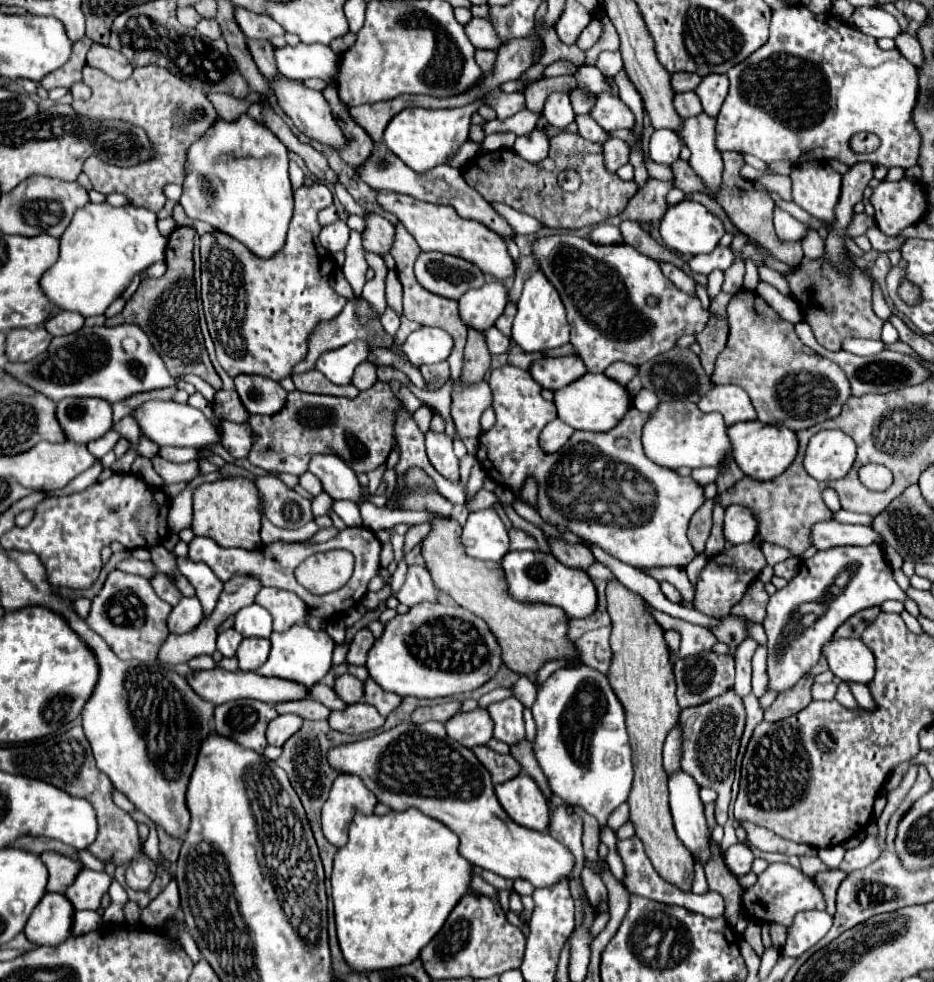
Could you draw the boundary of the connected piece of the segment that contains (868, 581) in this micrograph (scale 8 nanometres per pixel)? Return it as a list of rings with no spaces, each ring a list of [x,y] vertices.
[[[838,546],[830,550],[816,552],[812,558],[802,560],[802,566],[798,574],[788,582],[786,588],[778,590],[774,596],[770,596],[768,602],[768,616],[764,620],[764,630],[768,636],[768,676],[770,676],[770,690],[784,692],[790,686],[794,686],[820,658],[822,646],[832,638],[836,628],[848,620],[852,614],[880,606],[884,600],[902,600],[912,602],[906,598],[904,590],[896,584],[892,578],[892,568],[888,566],[882,548],[880,546]]]

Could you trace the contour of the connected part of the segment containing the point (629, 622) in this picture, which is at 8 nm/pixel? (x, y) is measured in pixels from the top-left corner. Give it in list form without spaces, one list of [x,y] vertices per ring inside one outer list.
[[[610,580],[606,596],[608,614],[612,618],[612,662],[606,676],[626,714],[626,730],[634,764],[634,782],[628,796],[630,822],[634,824],[636,836],[642,840],[656,872],[682,892],[690,892],[694,880],[694,858],[674,834],[668,806],[666,772],[662,768],[662,746],[668,732],[676,726],[680,714],[672,672],[674,664],[670,662],[672,652],[664,640],[664,628],[654,620],[640,594],[634,594],[618,580]]]

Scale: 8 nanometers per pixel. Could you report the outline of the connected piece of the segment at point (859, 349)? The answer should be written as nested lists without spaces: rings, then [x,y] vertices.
[[[846,338],[842,342],[842,350],[852,352],[856,356],[870,356],[880,350],[884,350],[884,344],[880,340],[864,340],[864,338]]]

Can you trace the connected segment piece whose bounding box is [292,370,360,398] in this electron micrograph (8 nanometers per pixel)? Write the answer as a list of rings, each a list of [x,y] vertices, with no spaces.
[[[310,370],[310,372],[304,372],[304,374],[294,374],[292,380],[294,380],[294,384],[296,384],[296,388],[300,392],[310,392],[310,394],[328,394],[328,396],[354,398],[360,392],[352,384],[348,384],[348,386],[336,386],[336,384],[332,384],[318,370]]]

